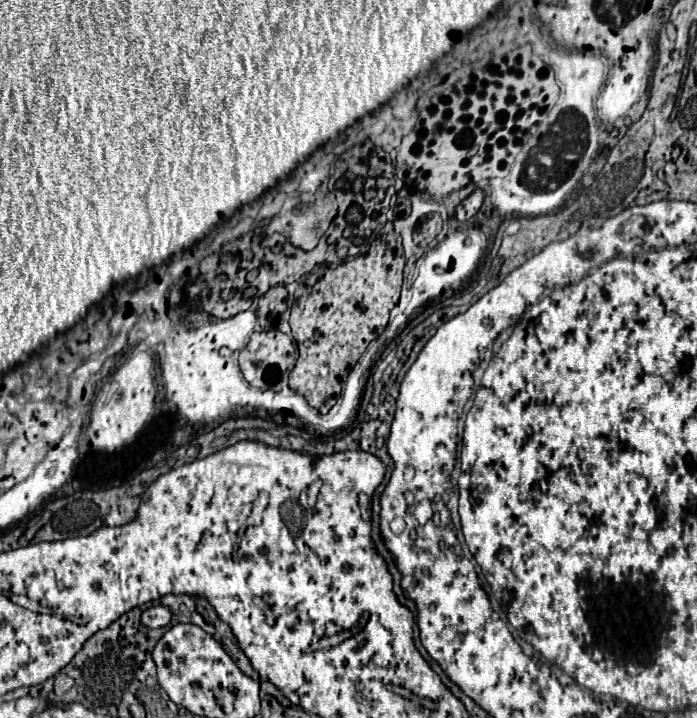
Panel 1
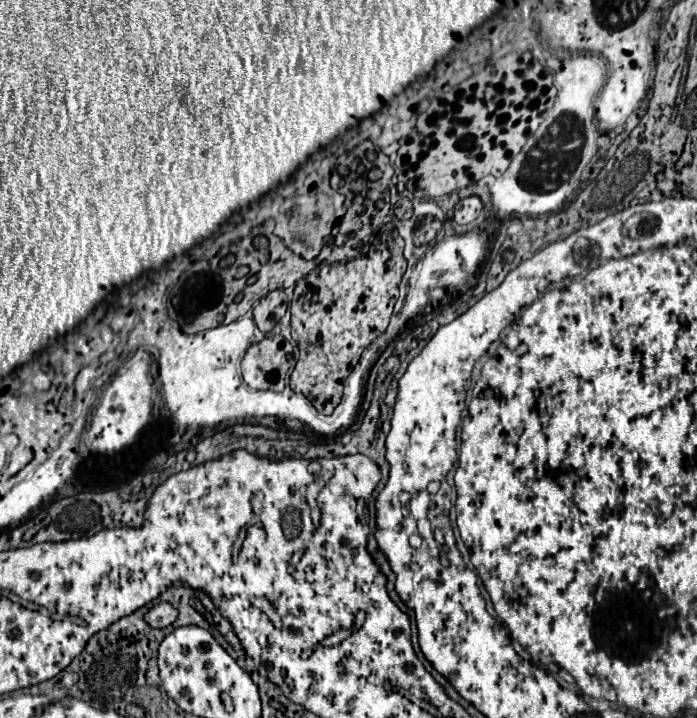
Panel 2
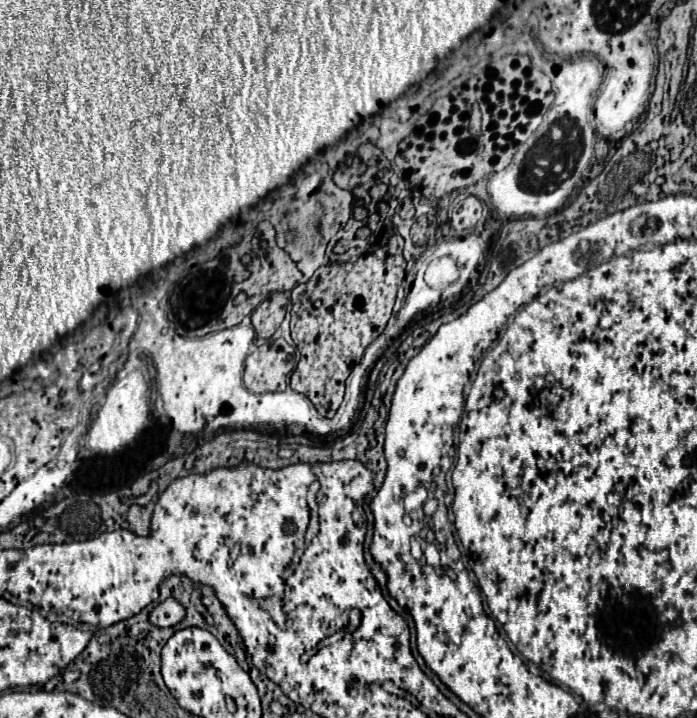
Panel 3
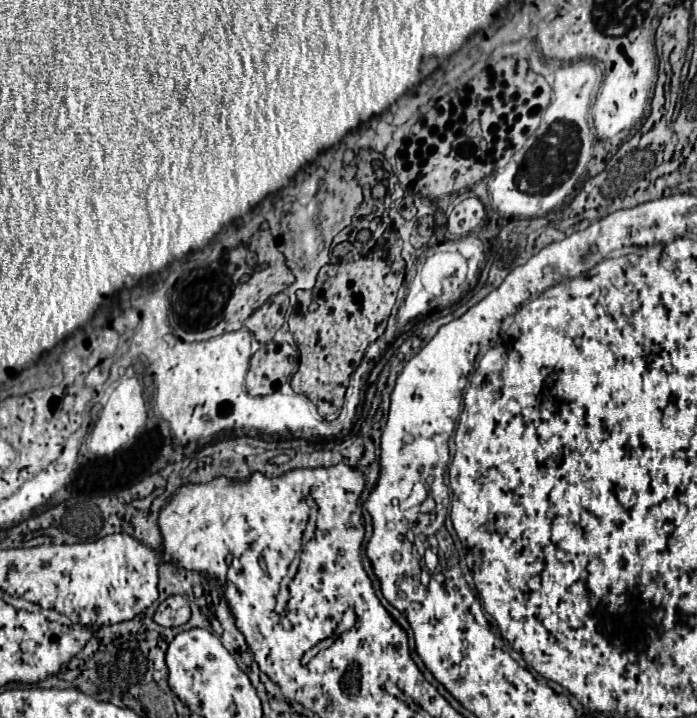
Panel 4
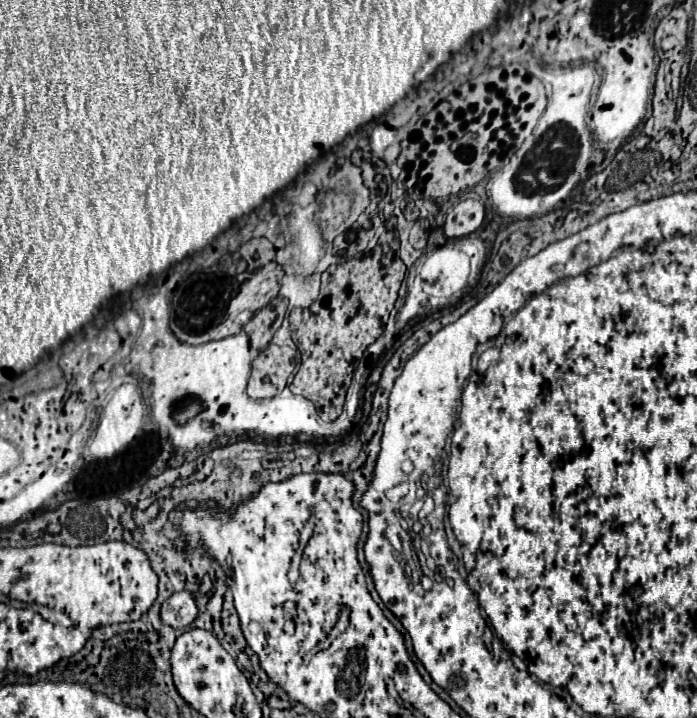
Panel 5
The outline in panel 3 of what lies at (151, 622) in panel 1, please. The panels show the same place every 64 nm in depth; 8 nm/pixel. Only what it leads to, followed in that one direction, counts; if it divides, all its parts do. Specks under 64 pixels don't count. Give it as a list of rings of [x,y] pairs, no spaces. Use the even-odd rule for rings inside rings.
[[[168,598],[164,602],[160,602],[152,612],[150,612],[150,622],[154,626],[160,626],[160,628],[166,628],[166,626],[176,626],[180,620],[184,618],[184,608],[180,606],[178,600],[174,598]]]

